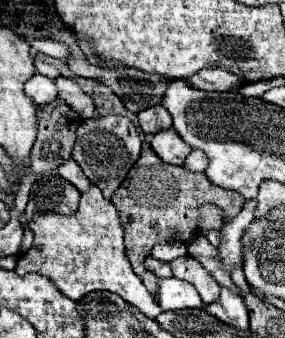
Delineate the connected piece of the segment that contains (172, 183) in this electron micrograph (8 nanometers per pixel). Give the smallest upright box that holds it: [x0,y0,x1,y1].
[111,141,245,301]

